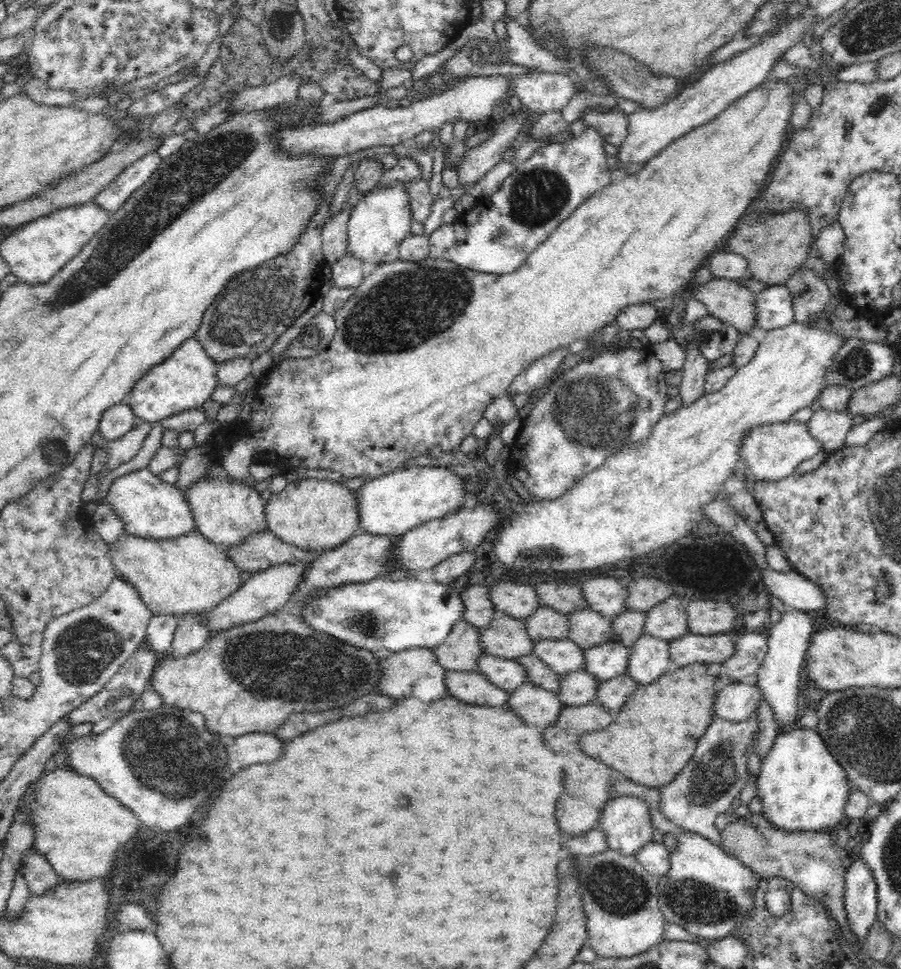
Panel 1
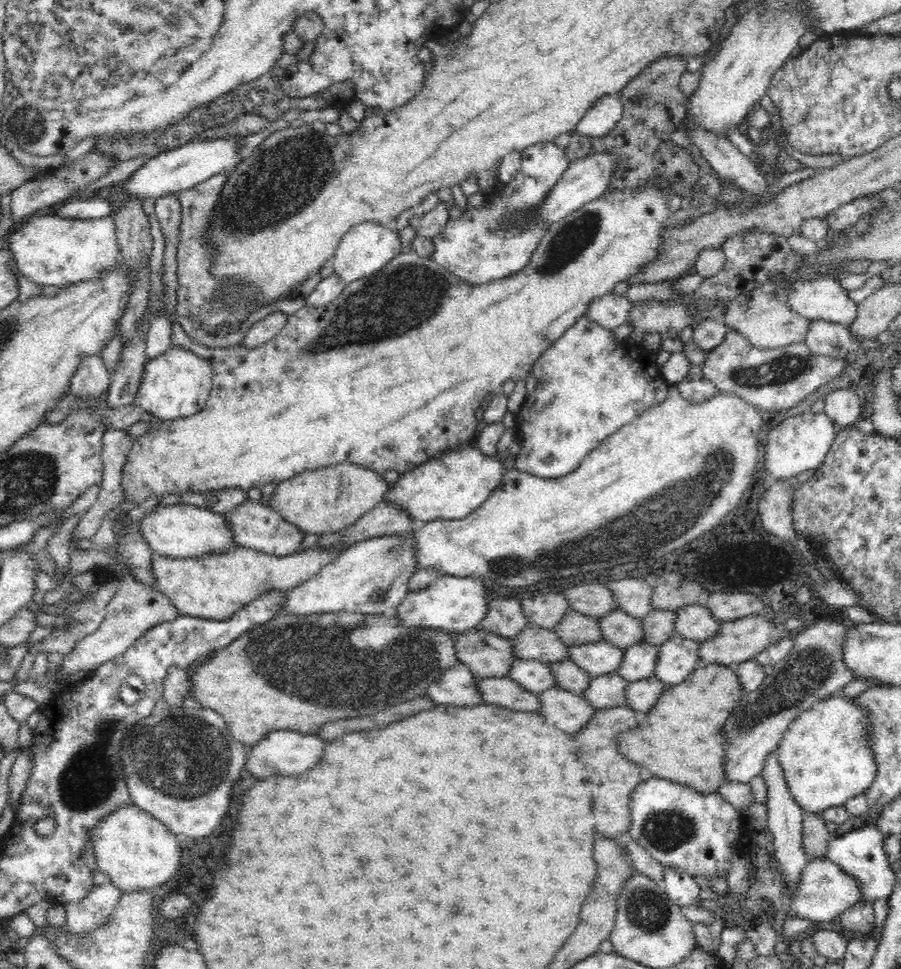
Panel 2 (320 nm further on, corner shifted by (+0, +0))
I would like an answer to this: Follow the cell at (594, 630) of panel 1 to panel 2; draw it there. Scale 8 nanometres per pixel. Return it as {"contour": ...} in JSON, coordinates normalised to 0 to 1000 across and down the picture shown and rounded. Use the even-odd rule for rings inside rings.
{"contour":[[[684,628],[664,638],[668,660],[689,670],[700,669],[713,662],[713,642]]]}

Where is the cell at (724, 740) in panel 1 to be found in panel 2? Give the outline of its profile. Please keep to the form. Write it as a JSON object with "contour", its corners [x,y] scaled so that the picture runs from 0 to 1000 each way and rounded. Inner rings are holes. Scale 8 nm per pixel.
{"contour":[[[908,640],[899,647],[893,646],[880,655],[880,671],[859,687],[858,695],[849,699],[846,708],[837,714],[824,716],[819,731],[804,749],[808,760],[806,807],[830,808],[844,800],[852,778],[862,774],[878,744],[893,733],[899,733],[909,722],[933,716],[935,710],[949,701],[936,679],[941,650],[937,644],[926,641]]]}

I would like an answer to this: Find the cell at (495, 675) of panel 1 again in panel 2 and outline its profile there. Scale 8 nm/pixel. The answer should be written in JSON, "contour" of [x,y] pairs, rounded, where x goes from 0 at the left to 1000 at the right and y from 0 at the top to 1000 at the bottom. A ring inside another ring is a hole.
{"contour":[[[574,680],[563,698],[579,707],[582,711],[596,717],[608,710],[617,709],[615,695],[610,692],[608,686],[597,681]]]}

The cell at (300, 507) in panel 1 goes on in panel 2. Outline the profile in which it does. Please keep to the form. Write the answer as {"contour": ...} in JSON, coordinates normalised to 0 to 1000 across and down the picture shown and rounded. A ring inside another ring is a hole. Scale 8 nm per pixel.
{"contour":[[[375,478],[337,486],[307,498],[299,522],[339,551],[365,552],[391,544],[411,525],[424,518],[434,499],[413,484],[393,478]]]}

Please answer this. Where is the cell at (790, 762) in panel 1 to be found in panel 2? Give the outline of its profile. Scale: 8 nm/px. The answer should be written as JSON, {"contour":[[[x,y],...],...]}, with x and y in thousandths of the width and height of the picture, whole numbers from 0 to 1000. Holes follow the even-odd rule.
{"contour":[[[928,716],[909,722],[899,733],[887,737],[876,747],[861,774],[878,821],[892,838],[910,840],[917,834],[938,831],[943,824],[958,819],[972,800],[972,784],[963,765],[963,739],[948,721]]]}

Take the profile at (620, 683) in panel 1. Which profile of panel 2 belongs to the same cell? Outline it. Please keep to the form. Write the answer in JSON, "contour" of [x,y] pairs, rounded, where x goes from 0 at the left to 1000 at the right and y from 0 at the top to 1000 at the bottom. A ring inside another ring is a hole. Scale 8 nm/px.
{"contour":[[[726,698],[697,705],[695,708],[695,729],[706,735],[719,737],[726,731],[726,727],[730,724],[730,720],[735,718],[739,709],[737,705],[730,702],[730,699]]]}

